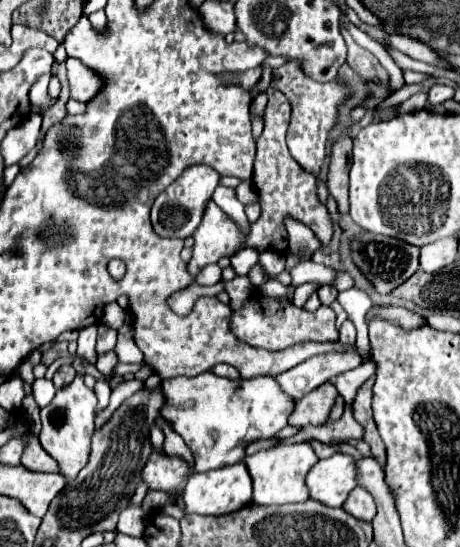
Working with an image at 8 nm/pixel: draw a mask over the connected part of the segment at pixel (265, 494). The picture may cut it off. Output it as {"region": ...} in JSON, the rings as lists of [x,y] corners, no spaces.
{"region":[[[292,443],[292,445],[278,445],[268,451],[258,451],[244,459],[252,481],[254,481],[254,503],[258,505],[284,505],[284,503],[300,503],[306,501],[308,489],[304,477],[308,469],[318,461],[314,449],[308,443]]]}

